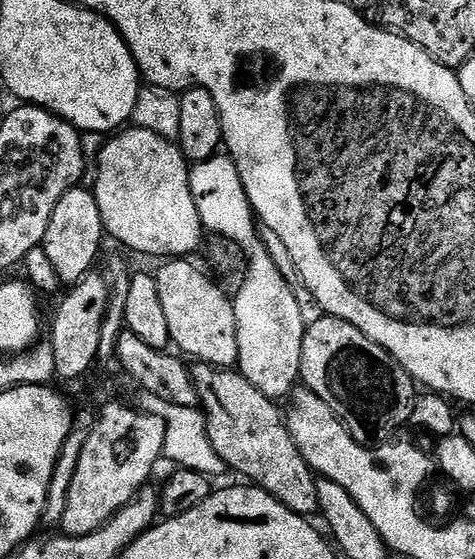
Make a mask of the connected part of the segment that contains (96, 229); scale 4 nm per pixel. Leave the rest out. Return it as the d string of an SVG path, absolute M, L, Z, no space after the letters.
M85 187L66 191L58 207L54 207L54 215L50 215L50 227L46 227L42 246L54 271L58 271L61 286L74 286L88 273L93 272L95 265L92 264L100 257L100 244L103 241L106 241L106 234L95 192Z

